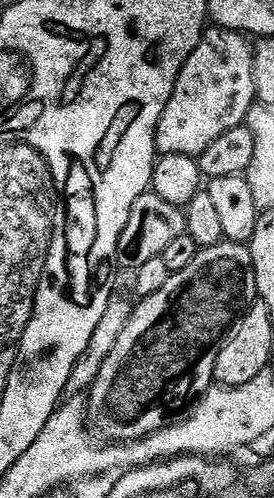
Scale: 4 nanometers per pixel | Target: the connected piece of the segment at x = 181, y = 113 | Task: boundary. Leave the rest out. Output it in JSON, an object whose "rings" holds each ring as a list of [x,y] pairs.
{"rings":[[[208,28],[189,55],[189,59],[185,59],[181,75],[177,75],[173,95],[169,95],[169,103],[157,127],[156,154],[189,155],[197,159],[203,154],[205,147],[209,147],[209,143],[213,143],[216,139],[221,139],[225,131],[233,131],[233,127],[244,124],[252,116],[253,106],[257,101],[253,79],[254,58],[252,42],[244,34],[234,33],[231,29]]]}

